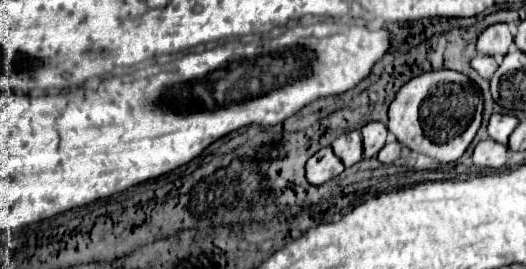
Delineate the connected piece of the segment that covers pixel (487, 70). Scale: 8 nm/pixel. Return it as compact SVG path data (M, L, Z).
M476 55L476 57L472 59L472 67L474 67L484 79L490 79L490 77L494 75L498 63L496 63L496 59L490 57L490 55Z

